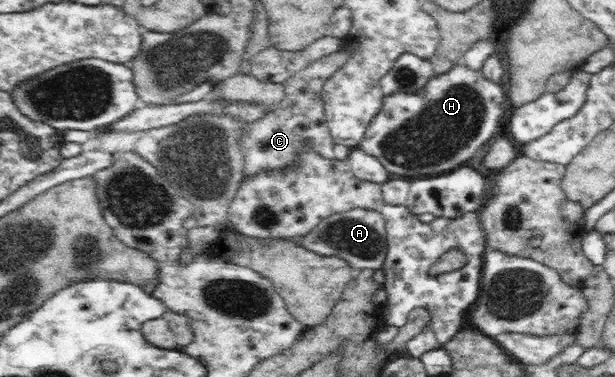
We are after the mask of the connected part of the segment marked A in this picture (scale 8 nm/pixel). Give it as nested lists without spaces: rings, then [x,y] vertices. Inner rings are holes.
[[[377,210],[346,211],[344,215],[325,218],[310,233],[302,237],[299,245],[319,255],[345,259],[356,271],[372,269],[381,271],[387,253],[385,220]]]

